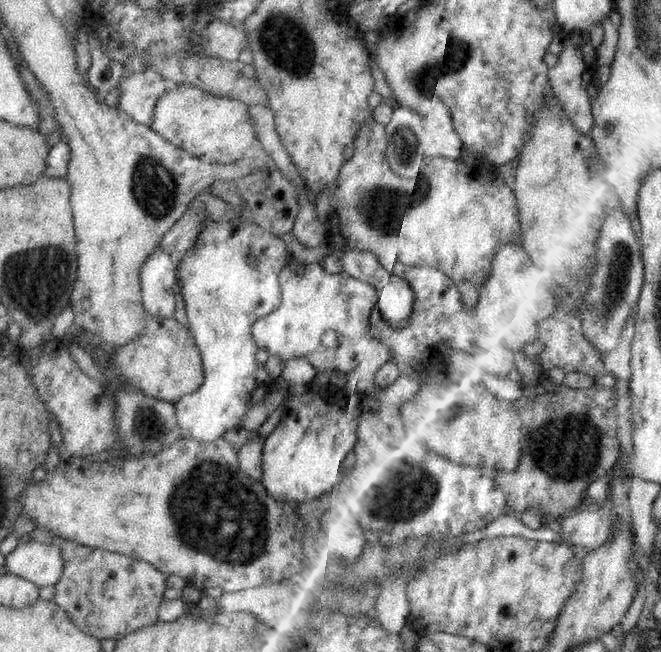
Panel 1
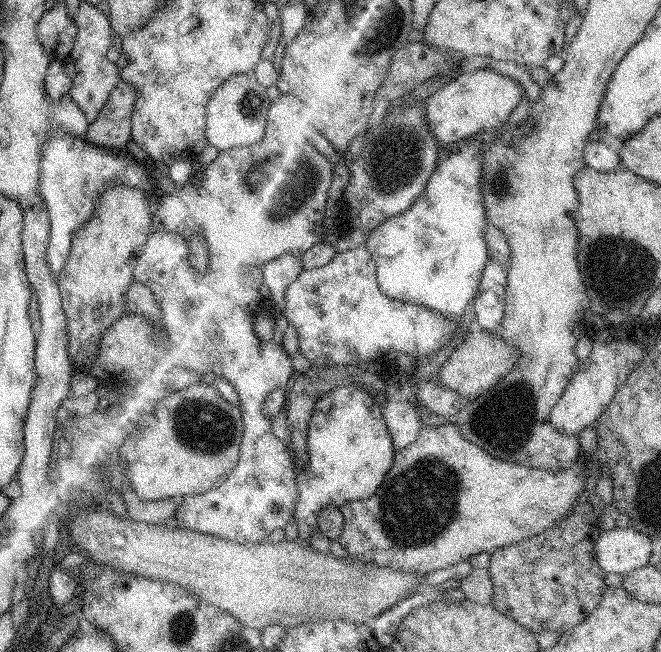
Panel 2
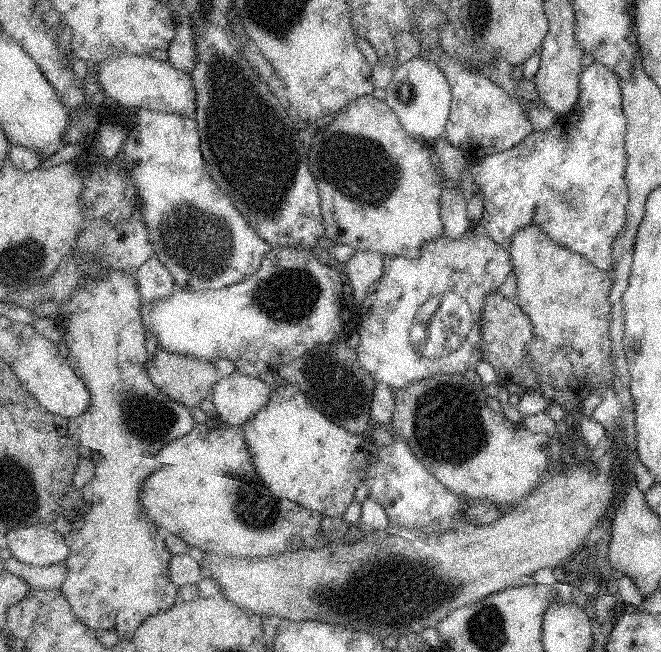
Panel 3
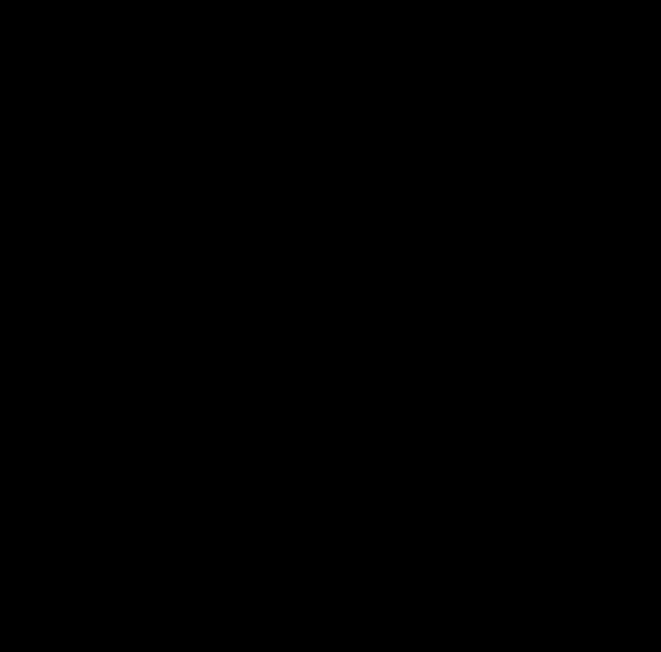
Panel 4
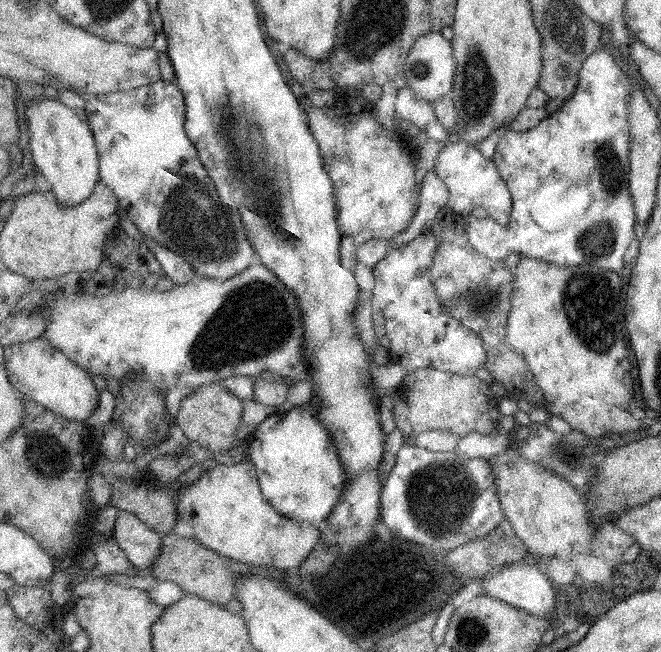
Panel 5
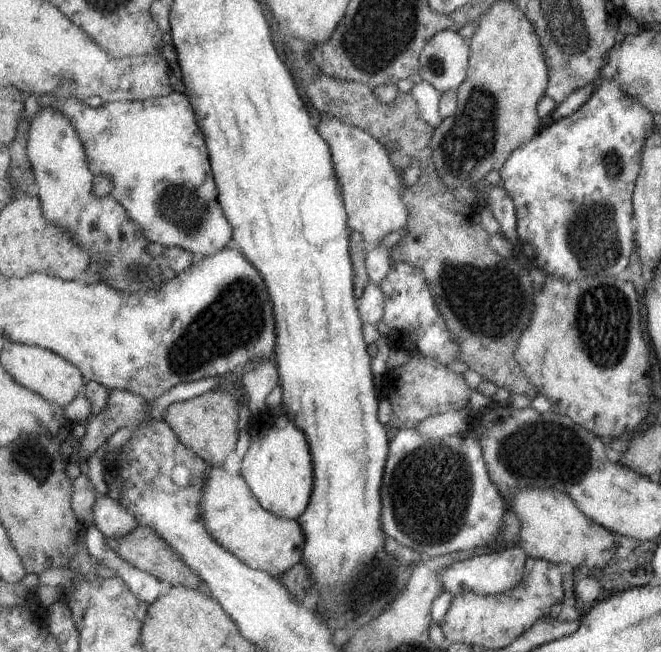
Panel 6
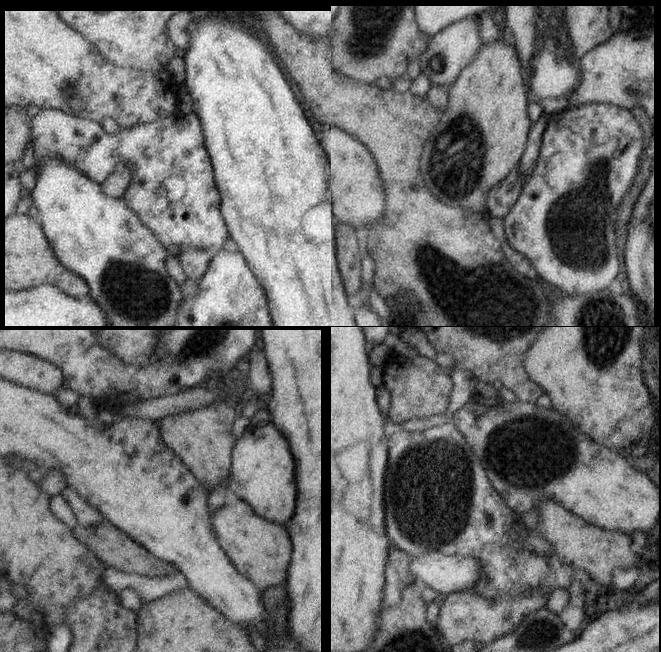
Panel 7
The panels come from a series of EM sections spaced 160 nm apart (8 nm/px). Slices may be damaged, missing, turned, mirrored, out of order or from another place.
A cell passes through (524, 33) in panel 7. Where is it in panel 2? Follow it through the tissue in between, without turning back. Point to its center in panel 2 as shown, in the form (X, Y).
(95, 76)

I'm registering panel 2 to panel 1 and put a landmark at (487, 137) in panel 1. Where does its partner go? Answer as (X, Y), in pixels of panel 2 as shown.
(175, 139)

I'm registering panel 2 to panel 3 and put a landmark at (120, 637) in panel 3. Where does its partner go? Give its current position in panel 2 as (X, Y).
(547, 639)

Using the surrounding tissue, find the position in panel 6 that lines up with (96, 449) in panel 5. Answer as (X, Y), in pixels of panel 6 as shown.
(86, 443)

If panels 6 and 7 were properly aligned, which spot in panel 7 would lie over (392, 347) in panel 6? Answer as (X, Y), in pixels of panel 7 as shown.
(390, 348)

